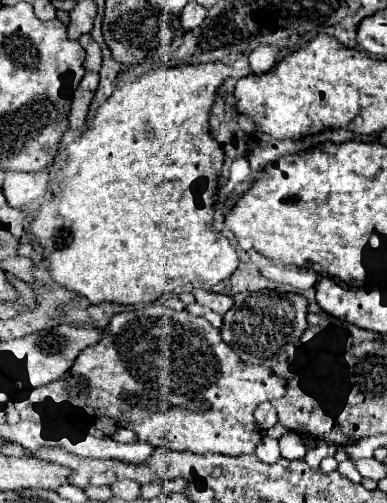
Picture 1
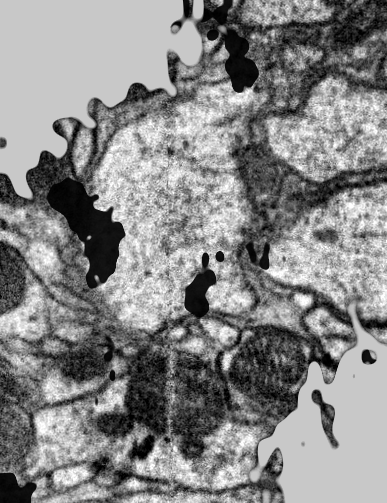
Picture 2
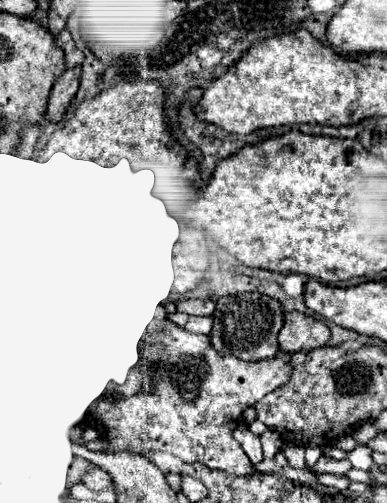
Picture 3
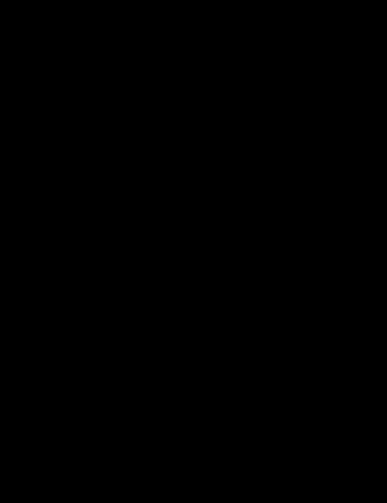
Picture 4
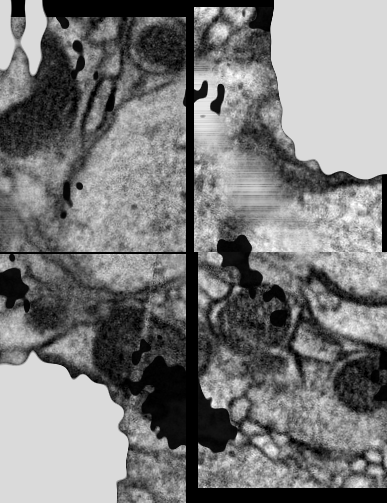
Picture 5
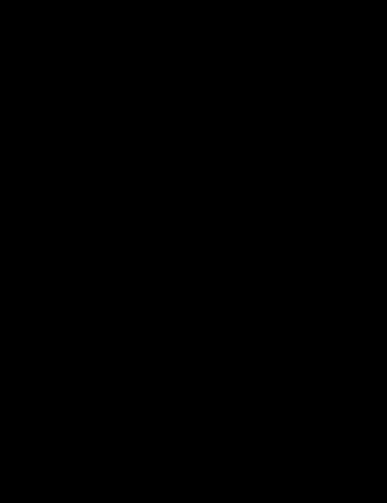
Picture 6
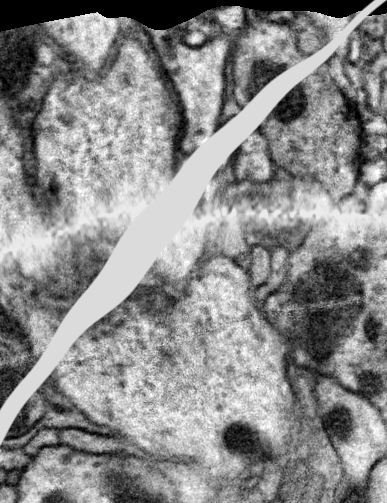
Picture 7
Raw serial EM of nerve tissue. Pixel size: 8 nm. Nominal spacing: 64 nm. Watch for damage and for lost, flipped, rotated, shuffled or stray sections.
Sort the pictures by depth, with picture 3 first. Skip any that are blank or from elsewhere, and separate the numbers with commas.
3, 7, 1, 5, 2

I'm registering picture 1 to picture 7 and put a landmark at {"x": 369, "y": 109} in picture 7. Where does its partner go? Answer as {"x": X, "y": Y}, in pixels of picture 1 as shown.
{"x": 345, "y": 458}

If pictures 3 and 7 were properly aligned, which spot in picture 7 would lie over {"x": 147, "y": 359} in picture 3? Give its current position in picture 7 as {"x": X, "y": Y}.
{"x": 326, "y": 303}

